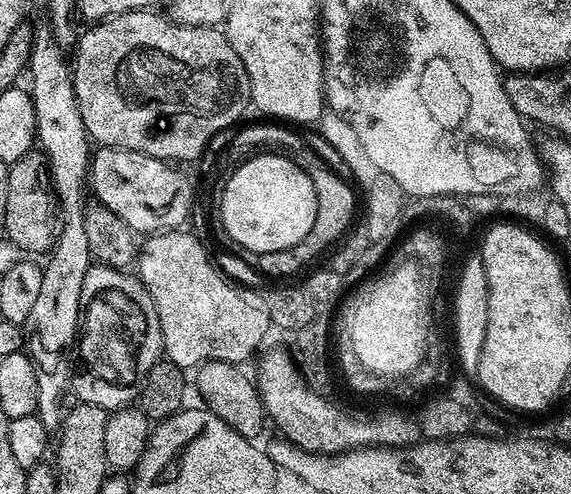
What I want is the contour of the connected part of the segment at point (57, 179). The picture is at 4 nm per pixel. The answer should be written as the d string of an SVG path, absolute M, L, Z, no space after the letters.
M39 34L35 38L34 46L28 66L28 75L34 81L34 89L31 93L32 102L35 105L35 123L37 142L44 155L48 158L49 173L52 176L53 189L58 200L58 211L60 214L60 228L57 234L57 241L49 254L48 263L43 266L43 277L41 288L28 313L27 319L23 322L24 351L35 369L37 380L38 407L37 416L40 416L45 426L49 429L55 428L60 421L62 408L58 401L64 393L64 389L70 377L70 369L61 352L73 341L78 333L80 297L82 281L86 271L92 264L92 256L88 247L84 223L83 209L85 198L82 197L83 189L86 189L88 174L90 171L90 139L82 123L81 111L77 107L76 92L73 90L71 70L68 63L65 63L61 51L44 35Z

